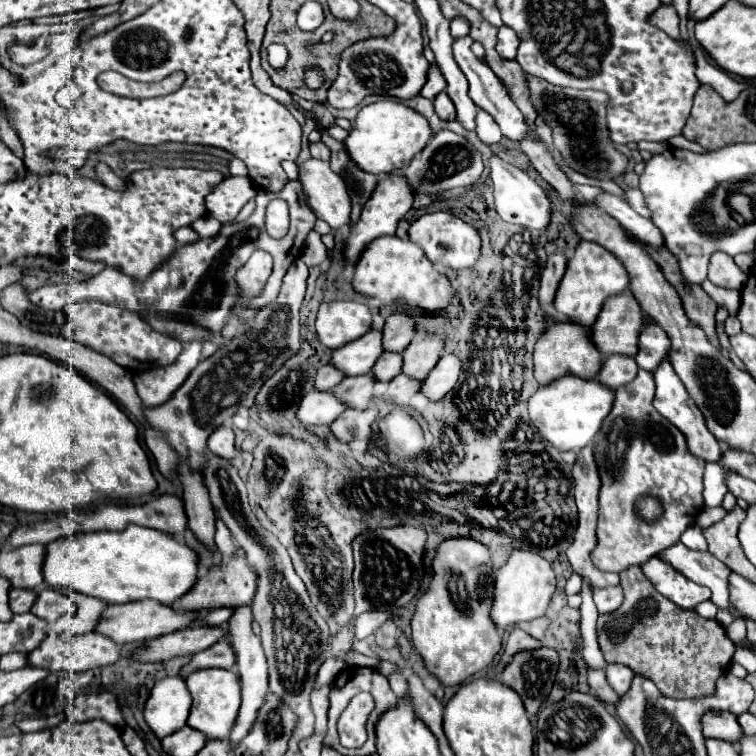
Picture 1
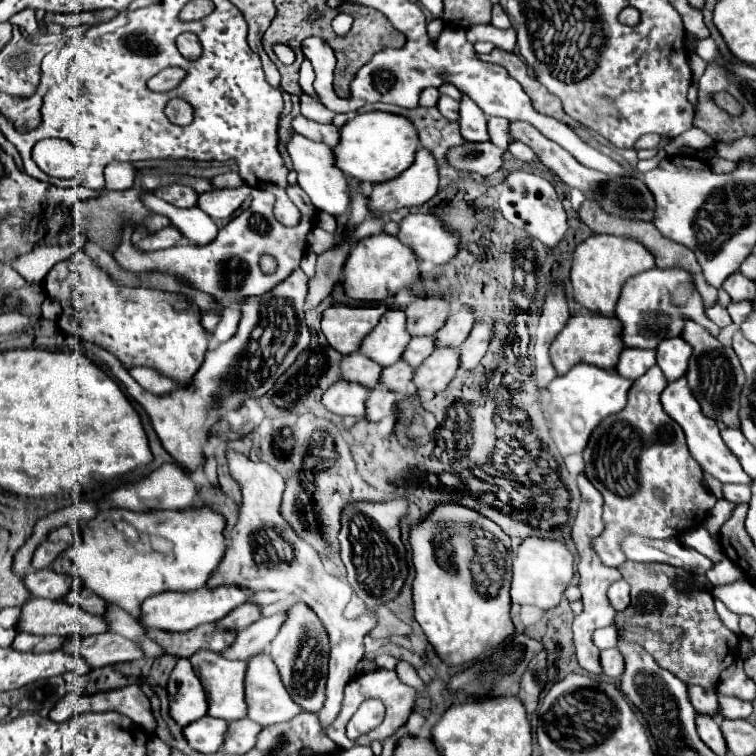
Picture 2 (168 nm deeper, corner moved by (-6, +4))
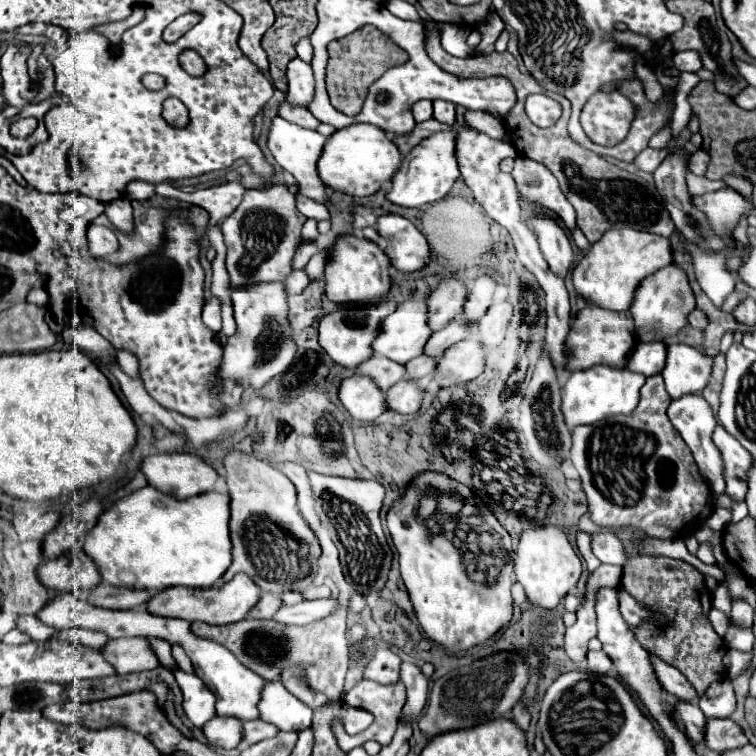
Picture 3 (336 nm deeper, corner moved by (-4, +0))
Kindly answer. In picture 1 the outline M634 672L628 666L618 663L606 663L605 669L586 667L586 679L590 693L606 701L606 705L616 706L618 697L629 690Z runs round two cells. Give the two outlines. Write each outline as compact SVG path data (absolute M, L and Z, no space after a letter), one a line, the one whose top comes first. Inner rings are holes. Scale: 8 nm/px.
M606 663L604 671L610 688L613 688L618 697L623 696L629 690L634 672L628 666L618 663Z
M586 667L586 679L592 695L606 701L606 705L611 708L616 706L618 694L614 692L613 688L610 688L604 669Z

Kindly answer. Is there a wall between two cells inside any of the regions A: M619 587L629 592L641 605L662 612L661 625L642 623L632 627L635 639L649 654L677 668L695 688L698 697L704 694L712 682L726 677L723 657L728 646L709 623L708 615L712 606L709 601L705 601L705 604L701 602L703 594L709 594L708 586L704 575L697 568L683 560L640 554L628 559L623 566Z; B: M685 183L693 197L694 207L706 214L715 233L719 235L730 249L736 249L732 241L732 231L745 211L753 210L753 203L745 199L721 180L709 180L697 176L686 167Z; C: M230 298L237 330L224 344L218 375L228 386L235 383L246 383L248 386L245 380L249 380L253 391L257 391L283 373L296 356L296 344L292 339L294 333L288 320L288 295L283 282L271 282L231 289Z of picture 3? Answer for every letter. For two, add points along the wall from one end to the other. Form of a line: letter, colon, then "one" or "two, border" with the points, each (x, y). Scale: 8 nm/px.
A: one
B: two, border (727, 187), (709, 192), (692, 196)
C: one

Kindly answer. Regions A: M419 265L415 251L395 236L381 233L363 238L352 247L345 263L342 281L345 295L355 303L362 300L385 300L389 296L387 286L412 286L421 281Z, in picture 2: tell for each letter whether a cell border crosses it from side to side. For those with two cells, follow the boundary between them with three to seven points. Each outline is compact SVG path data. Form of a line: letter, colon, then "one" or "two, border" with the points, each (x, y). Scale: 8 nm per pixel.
A: one

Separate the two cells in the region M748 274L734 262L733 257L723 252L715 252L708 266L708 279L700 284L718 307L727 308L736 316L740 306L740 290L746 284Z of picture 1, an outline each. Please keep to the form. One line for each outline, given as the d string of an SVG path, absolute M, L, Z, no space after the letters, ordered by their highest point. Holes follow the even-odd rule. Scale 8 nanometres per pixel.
M715 252L708 266L708 279L720 288L740 291L746 284L748 274L739 268L733 257Z
M709 279L704 280L700 286L708 296L717 302L718 307L727 308L730 315L736 316L740 306L740 291L720 288L712 284Z

